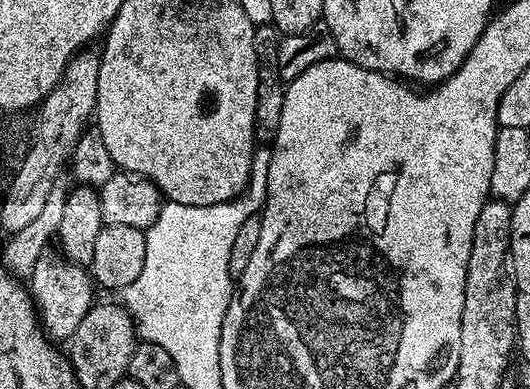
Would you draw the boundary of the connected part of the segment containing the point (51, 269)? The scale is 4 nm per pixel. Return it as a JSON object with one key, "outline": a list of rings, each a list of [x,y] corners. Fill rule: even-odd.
{"outline":[[[44,252],[29,277],[29,291],[38,309],[39,320],[46,335],[54,341],[66,341],[95,304],[92,275],[84,268],[62,259],[60,255]]]}

